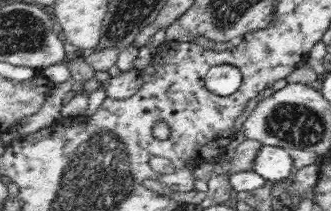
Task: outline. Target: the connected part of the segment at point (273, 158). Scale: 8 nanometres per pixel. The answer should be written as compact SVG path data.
M262 145L252 170L265 180L276 183L291 176L292 166L291 156L285 148Z

